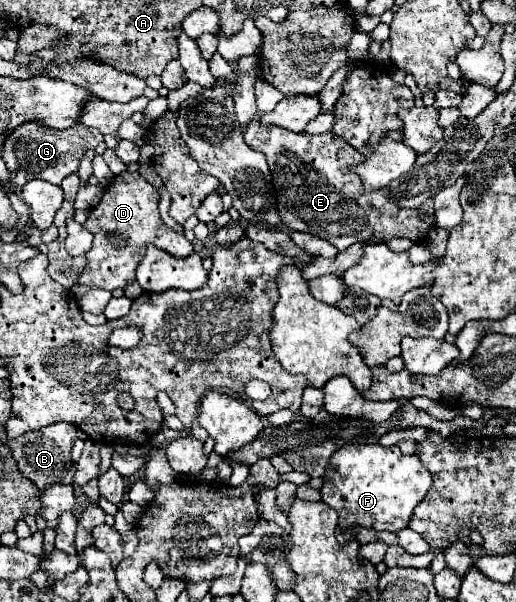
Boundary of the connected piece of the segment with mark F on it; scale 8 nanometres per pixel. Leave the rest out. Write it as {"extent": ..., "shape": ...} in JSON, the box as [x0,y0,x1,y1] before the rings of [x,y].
{"extent":[322,444,432,532],"shape":[[[344,444],[330,456],[322,480],[322,500],[338,512],[342,530],[356,524],[372,530],[398,532],[408,526],[414,508],[432,486],[432,476],[418,456],[404,456],[398,446],[384,448],[380,444]]]}

